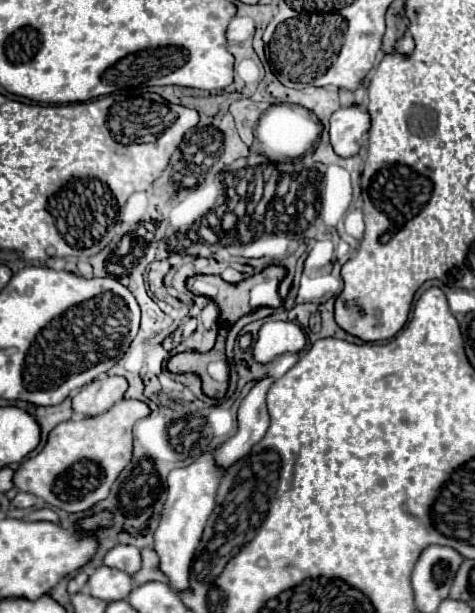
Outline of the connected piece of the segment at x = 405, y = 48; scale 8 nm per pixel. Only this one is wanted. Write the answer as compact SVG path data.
M410 35L400 37L396 41L396 45L394 45L394 51L400 53L400 55L412 55L412 51L414 51L414 39Z

